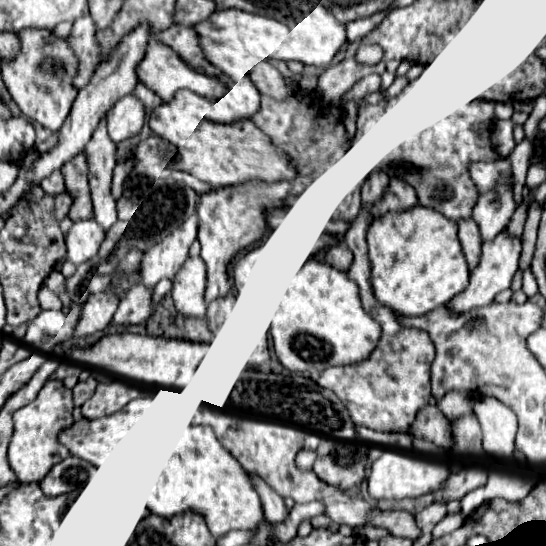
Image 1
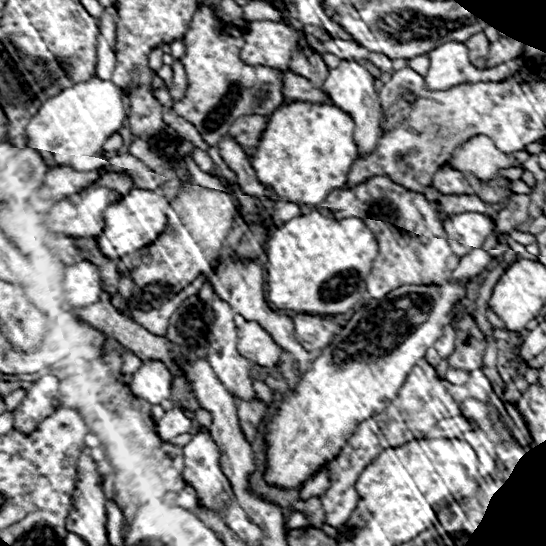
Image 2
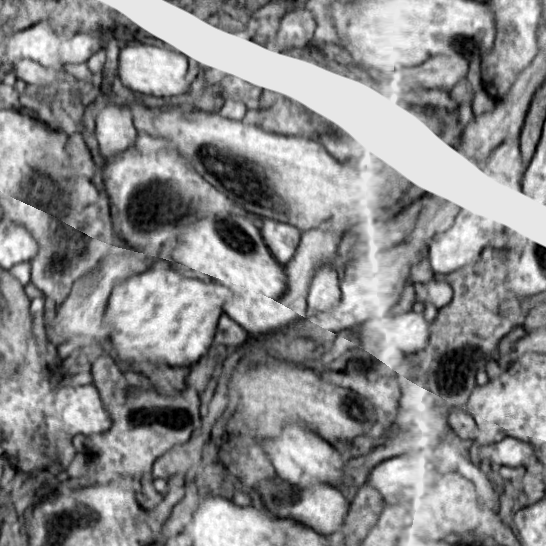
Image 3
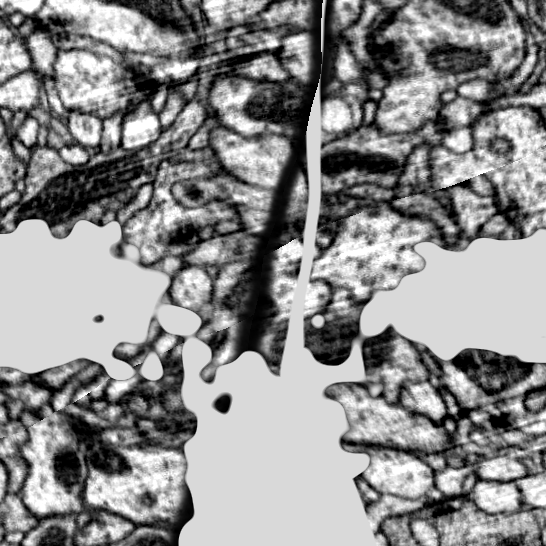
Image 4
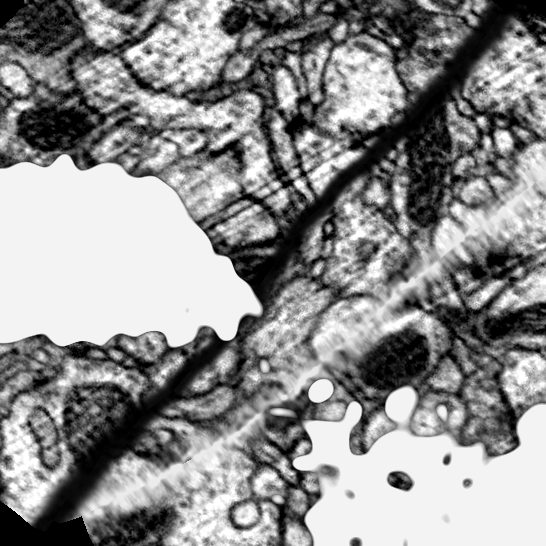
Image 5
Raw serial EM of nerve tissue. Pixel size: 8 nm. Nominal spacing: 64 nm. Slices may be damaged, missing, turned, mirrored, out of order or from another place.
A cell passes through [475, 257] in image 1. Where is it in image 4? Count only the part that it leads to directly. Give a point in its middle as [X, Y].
[416, 175]

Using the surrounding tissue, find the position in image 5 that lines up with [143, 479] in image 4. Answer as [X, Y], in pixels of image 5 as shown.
[200, 36]

